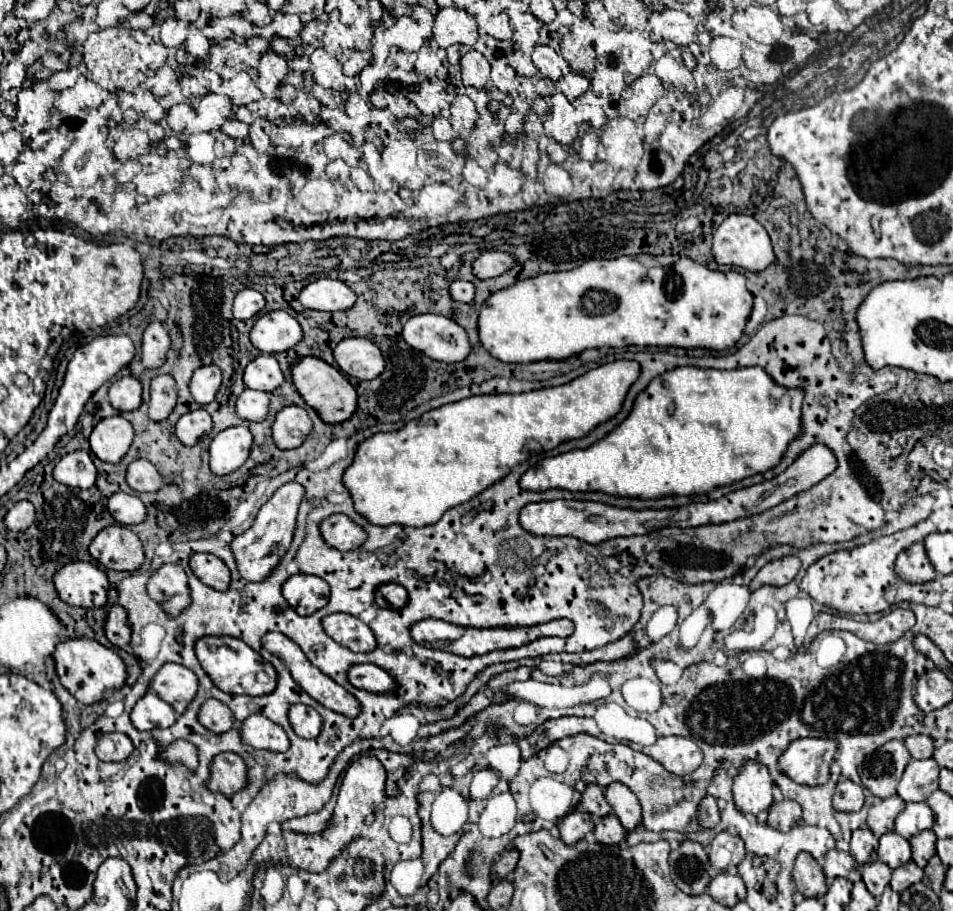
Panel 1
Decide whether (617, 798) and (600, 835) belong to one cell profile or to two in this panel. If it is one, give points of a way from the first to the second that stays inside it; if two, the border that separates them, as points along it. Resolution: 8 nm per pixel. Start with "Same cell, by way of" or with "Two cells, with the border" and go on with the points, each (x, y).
Two cells, with the border (612, 812), (615, 812), (615, 815), (619, 818), (619, 821), (621, 821), (621, 825), (623, 825), (623, 827), (628, 832)

